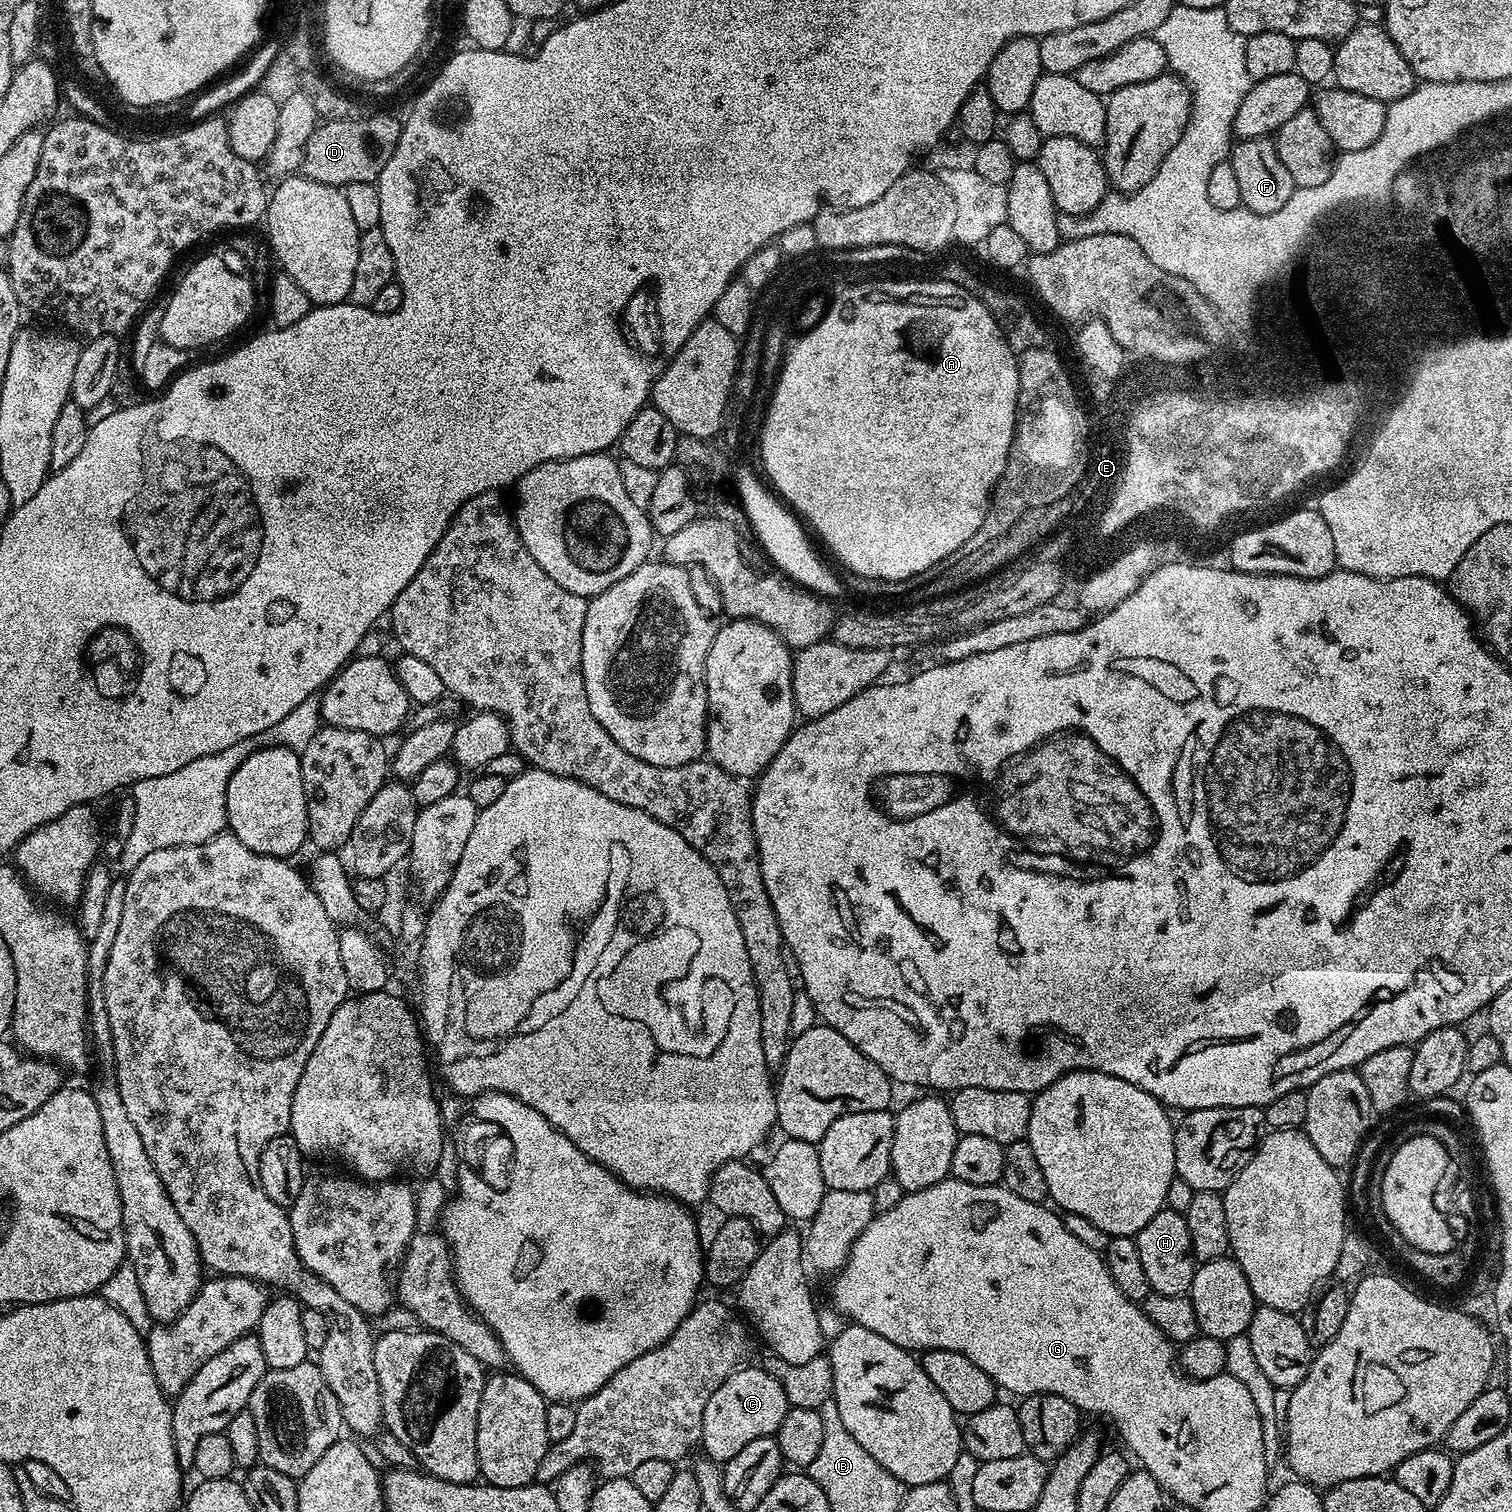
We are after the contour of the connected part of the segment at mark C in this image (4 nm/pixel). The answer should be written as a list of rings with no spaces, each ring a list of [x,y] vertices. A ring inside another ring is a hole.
[[[741,1366],[729,1374],[726,1382],[722,1382],[722,1386],[718,1386],[718,1390],[714,1390],[710,1402],[706,1402],[706,1414],[702,1414],[702,1438],[699,1447],[704,1448],[703,1455],[707,1459],[714,1460],[723,1466],[730,1458],[734,1458],[734,1454],[738,1454],[746,1446],[750,1446],[750,1442],[763,1436],[775,1436],[778,1426],[782,1426],[782,1418],[786,1418],[789,1407],[782,1386],[778,1386],[776,1379],[765,1372],[763,1367]]]

